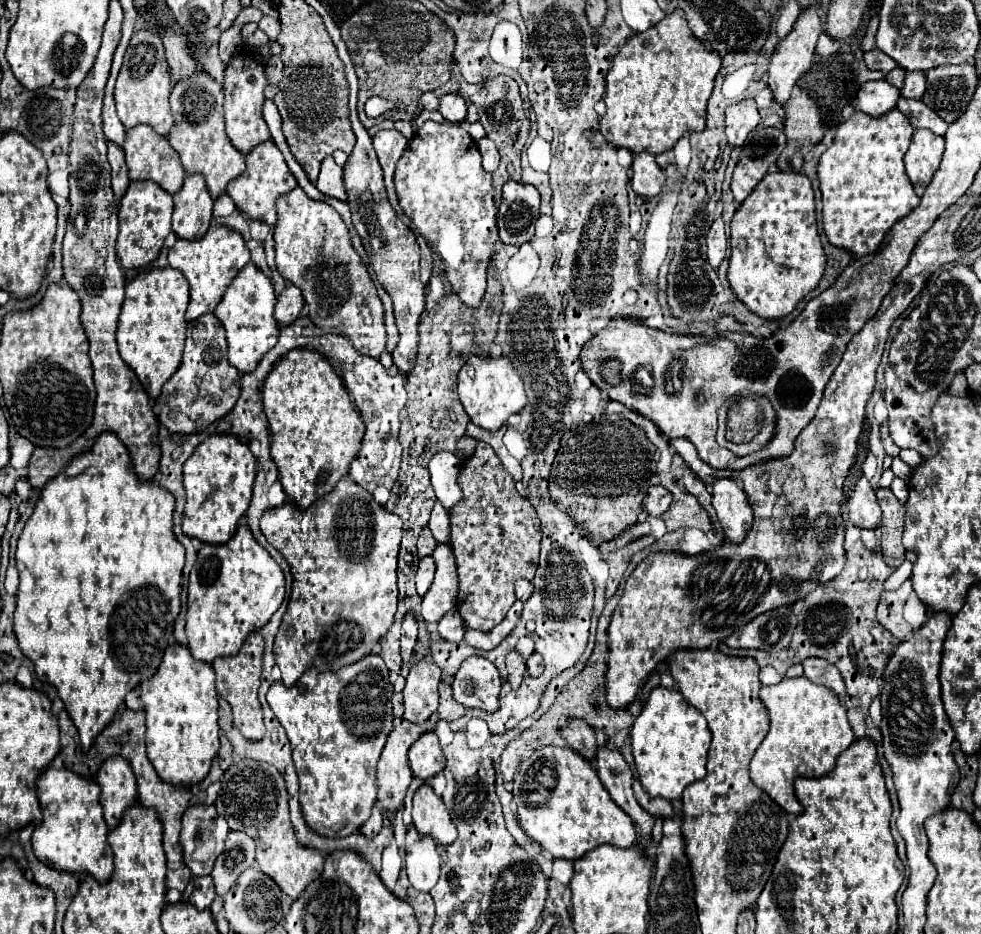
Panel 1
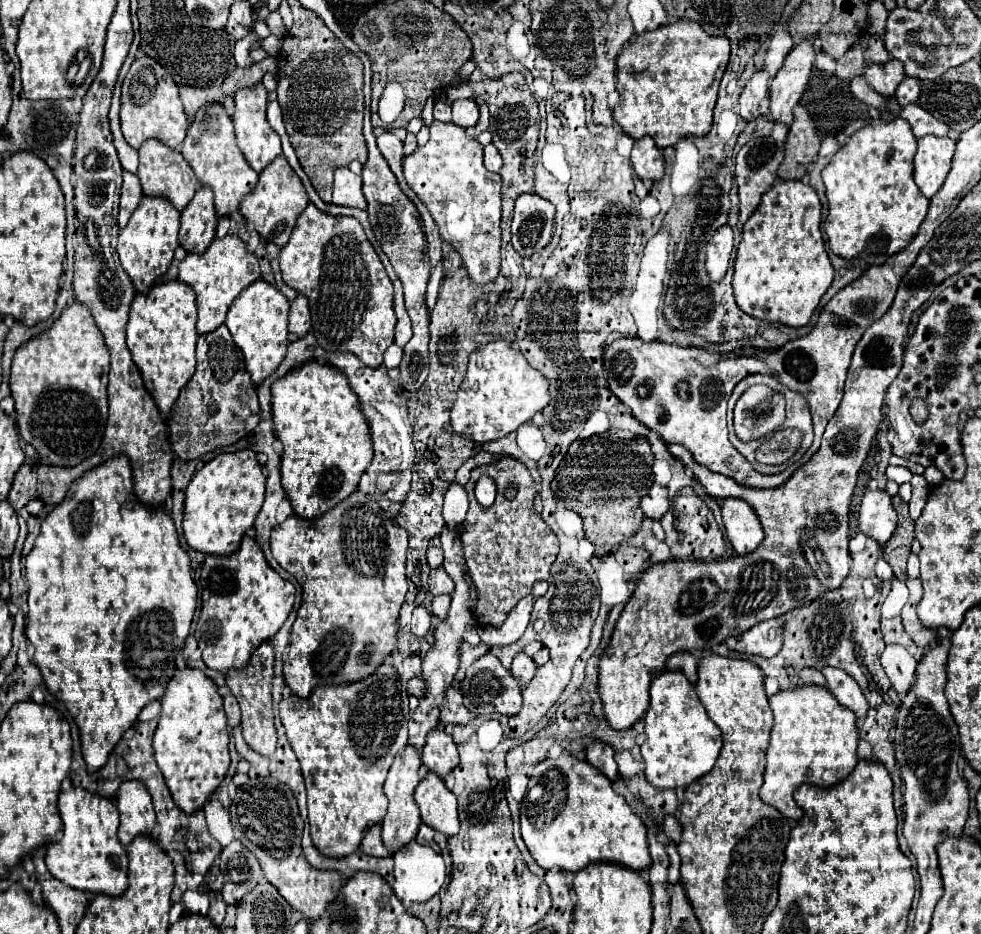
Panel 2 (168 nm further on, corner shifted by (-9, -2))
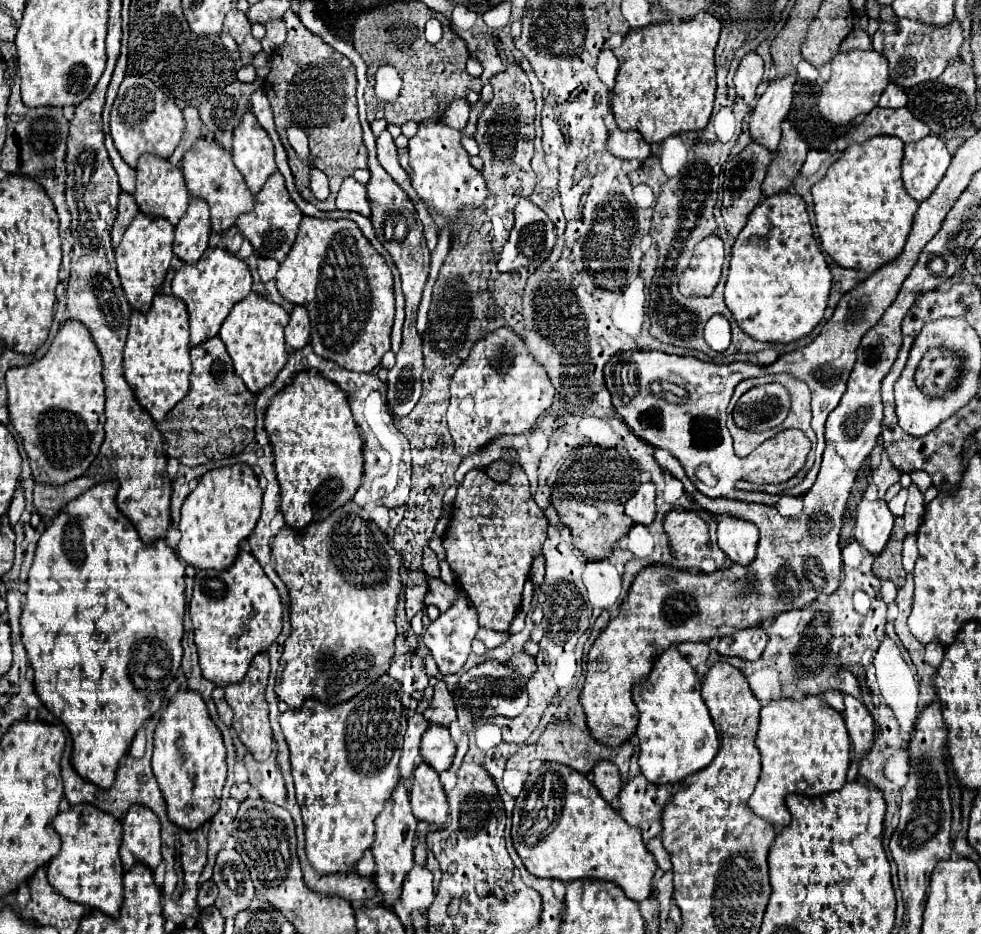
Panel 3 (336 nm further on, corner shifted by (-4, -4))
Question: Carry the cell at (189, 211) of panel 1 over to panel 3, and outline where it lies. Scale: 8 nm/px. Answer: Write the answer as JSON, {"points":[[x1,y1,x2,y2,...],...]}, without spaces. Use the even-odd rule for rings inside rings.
{"points":[[192,197,188,211,176,225,174,255,186,263,196,263,208,249,210,231,208,203,204,203,200,197]]}

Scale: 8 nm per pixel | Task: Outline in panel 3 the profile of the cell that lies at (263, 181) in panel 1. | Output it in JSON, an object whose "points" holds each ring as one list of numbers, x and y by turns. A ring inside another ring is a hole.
{"points":[[276,171,272,173,272,177,268,177,268,181,264,183,264,189,260,189,260,193,256,195,254,209,236,219,236,227,252,243,254,251,260,257,272,257,278,263,282,263,296,239,300,219,302,219,302,213,300,209,296,209,296,203,290,199,282,173]]}

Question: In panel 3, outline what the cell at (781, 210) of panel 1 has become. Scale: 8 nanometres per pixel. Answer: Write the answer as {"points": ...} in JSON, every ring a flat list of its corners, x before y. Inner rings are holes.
{"points":[[788,191,766,197,748,215,748,223,744,225,744,229,732,245,732,259,724,297,740,329,758,341,770,343,790,343,808,335,822,319,830,293,830,283,832,275,812,237,812,227,804,199]]}

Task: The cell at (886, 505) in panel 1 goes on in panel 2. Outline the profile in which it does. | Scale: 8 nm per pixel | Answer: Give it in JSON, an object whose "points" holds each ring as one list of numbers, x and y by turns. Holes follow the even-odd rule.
{"points":[[899,495,893,499,893,507,899,515,899,523,897,523,893,537,883,547,883,559,893,567,893,573,897,579,907,581,905,563,907,563,907,557,911,555,911,541,915,537,913,535,913,521,909,519,907,503]]}

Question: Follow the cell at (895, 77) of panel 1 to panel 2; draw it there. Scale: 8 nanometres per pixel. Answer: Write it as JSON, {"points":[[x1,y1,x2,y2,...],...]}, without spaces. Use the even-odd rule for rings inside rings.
{"points":[[889,59,883,65,877,63,867,63,863,73,861,73,867,81,867,85,871,89,875,89,879,95,883,97,891,97,897,89,897,83,901,83,901,79,905,79,903,67,897,59]]}

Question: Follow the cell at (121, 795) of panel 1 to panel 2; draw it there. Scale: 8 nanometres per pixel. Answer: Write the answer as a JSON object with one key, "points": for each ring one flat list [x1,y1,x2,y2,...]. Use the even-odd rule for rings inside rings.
{"points":[[125,781,117,795,117,807,121,813,119,841,127,847,137,835,149,835,155,825,155,809,149,791,139,781]]}

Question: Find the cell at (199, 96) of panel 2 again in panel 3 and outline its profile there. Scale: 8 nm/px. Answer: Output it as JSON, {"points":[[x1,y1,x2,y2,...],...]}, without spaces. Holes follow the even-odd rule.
{"points":[[186,107,184,109,184,121,186,121,186,129,184,129,184,135,180,139,180,145,176,147,176,153,170,157,170,161,174,165,180,165,180,159,182,155,194,145,194,141,202,135,202,121,200,121,200,115,198,115,198,109,196,107]]}

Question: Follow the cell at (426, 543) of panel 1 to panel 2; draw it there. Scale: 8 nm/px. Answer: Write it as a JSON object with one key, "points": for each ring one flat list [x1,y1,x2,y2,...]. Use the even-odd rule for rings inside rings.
{"points":[[433,537,433,539,431,539,431,545,429,545,429,549,427,549,427,561,429,561,429,565,431,565,433,569,443,565,443,549,441,549,439,537]]}

